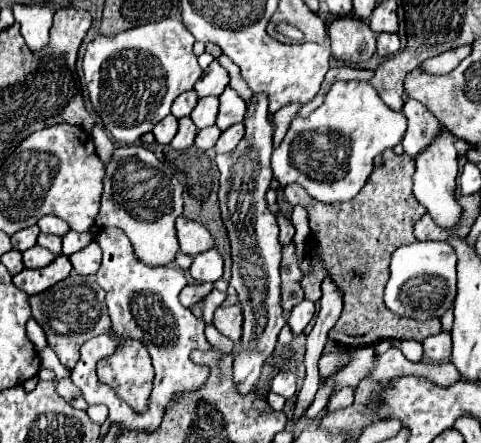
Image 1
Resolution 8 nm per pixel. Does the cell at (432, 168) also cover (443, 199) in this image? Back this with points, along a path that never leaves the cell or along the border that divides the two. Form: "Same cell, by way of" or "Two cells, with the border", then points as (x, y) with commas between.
Same cell, by way of (439, 184)

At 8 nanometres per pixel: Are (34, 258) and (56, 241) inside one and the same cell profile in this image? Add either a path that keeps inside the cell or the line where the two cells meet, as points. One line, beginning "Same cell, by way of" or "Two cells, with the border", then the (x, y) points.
Two cells, with the border (37, 243), (40, 246), (42, 246), (42, 248), (49, 250), (50, 252), (52, 252), (52, 254), (55, 254), (56, 256)

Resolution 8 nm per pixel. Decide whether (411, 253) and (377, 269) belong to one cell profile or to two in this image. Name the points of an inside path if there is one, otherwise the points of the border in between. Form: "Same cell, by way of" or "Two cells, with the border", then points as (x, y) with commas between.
Two cells, with the border (417, 241), (413, 244), (400, 246), (392, 254), (389, 265), (389, 280), (386, 282), (383, 295), (384, 304), (388, 307), (388, 310), (404, 317)

